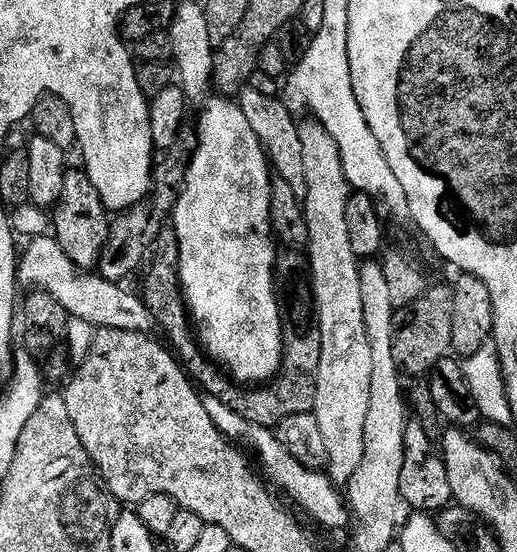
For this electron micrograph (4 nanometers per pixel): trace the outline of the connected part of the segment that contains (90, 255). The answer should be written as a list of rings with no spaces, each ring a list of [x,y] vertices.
[[[68,170],[61,197],[53,208],[53,235],[70,261],[84,271],[94,270],[110,237],[111,219],[97,187],[86,170]]]

